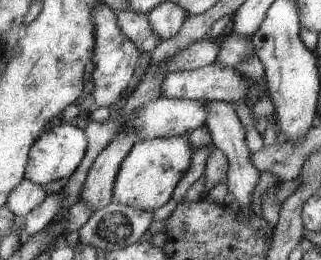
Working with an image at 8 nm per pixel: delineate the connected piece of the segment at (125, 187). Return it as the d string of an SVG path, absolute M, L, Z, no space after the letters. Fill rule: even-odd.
M183 135L140 139L123 159L113 187L113 200L133 209L153 211L166 205L173 197L177 183L187 173L195 149Z

